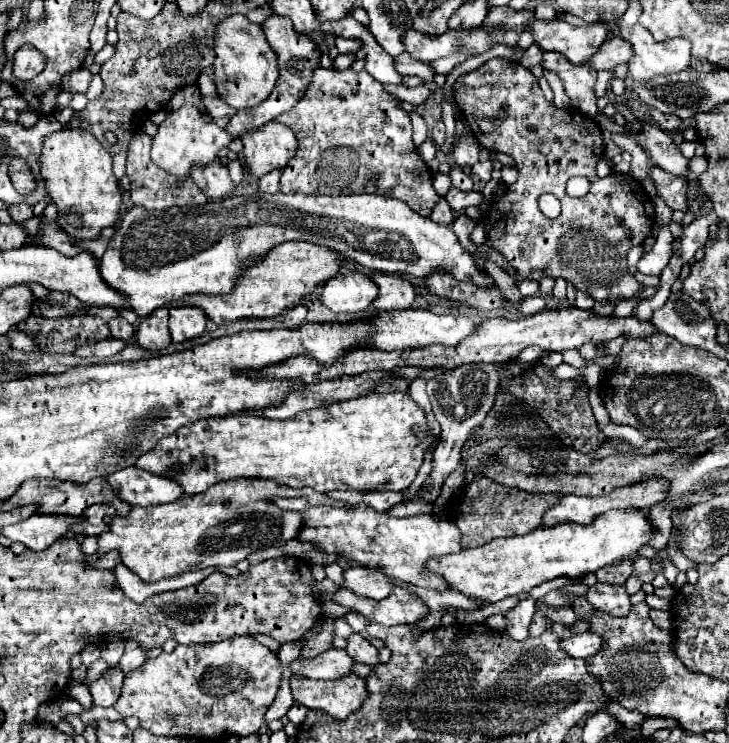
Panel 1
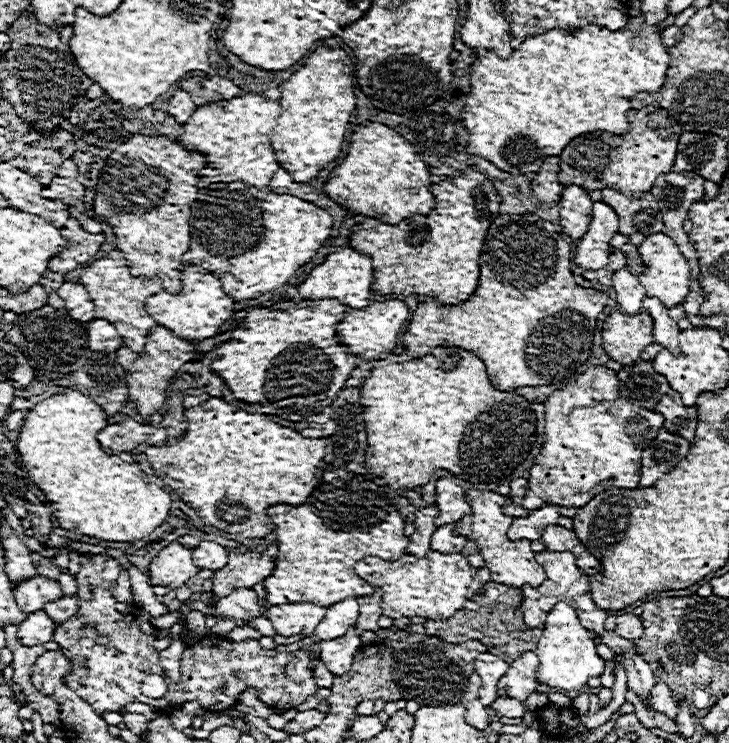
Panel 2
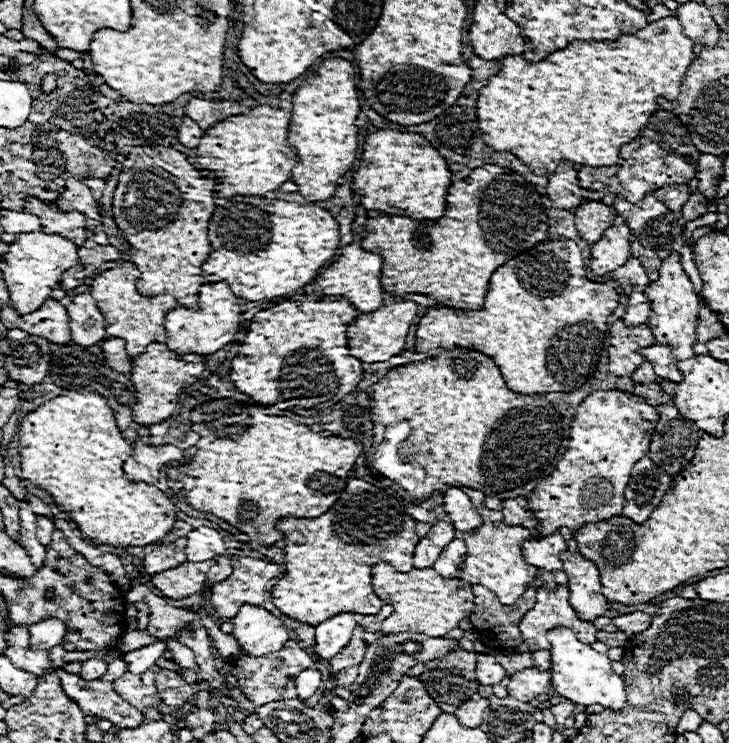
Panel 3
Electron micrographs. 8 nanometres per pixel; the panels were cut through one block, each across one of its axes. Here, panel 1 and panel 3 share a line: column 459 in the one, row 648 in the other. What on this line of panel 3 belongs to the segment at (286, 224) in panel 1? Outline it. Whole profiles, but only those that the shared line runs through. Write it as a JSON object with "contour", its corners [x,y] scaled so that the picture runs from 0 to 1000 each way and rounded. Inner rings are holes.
{"contour":[[[335,813],[316,837],[321,840],[318,856],[332,869],[332,880],[362,883],[384,875],[398,861],[390,840],[357,816]]]}

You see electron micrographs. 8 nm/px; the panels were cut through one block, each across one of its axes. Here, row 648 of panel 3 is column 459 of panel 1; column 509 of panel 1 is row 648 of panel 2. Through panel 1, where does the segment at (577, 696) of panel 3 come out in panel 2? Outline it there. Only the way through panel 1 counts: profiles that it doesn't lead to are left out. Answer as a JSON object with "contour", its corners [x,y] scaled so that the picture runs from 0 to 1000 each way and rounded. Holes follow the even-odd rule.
{"contour":[[[765,810],[749,832],[743,859],[735,872],[735,883],[741,888],[741,896],[735,902],[735,915],[741,921],[765,926],[765,929],[798,929],[809,913],[826,910],[831,891],[818,880],[815,859],[809,856],[809,848],[804,848],[787,818],[776,810]]]}

